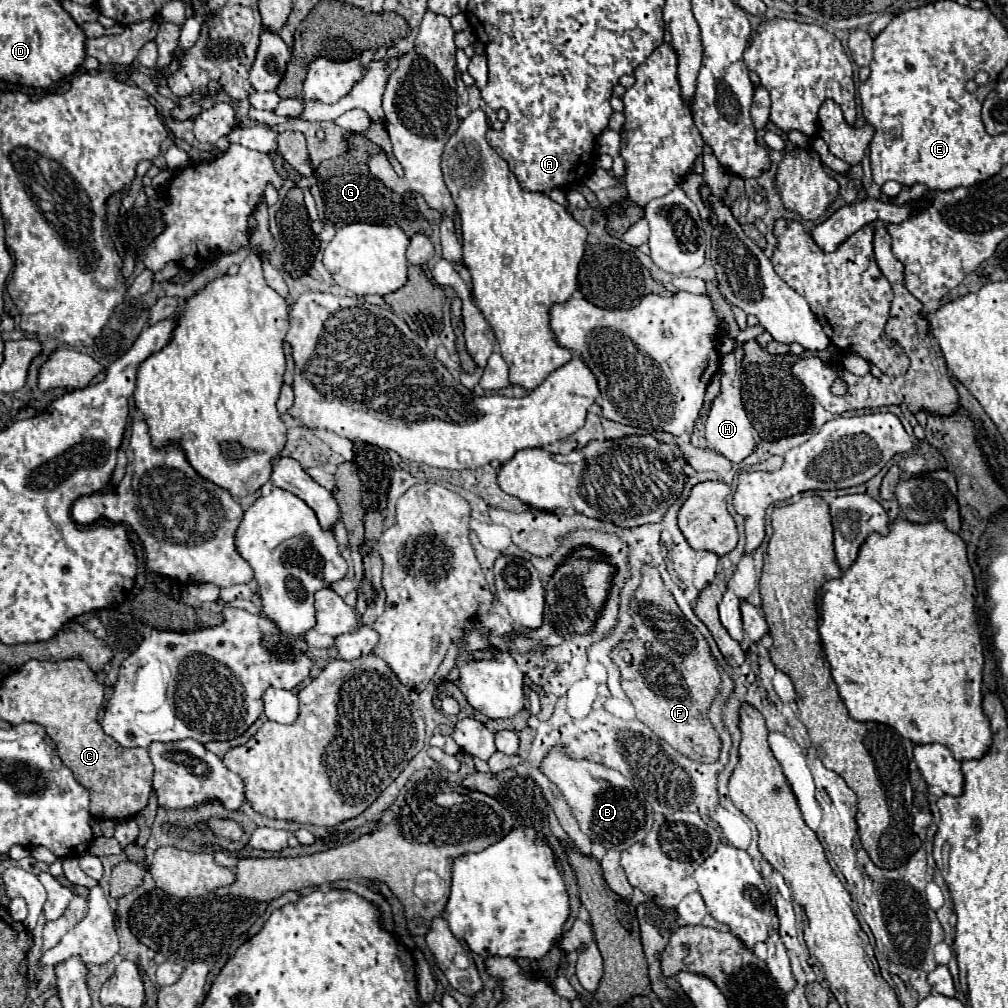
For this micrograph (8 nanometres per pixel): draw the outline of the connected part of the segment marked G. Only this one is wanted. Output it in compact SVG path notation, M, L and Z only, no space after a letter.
M354 133L348 141L348 149L340 157L322 161L318 165L316 181L318 181L318 187L324 197L326 221L336 227L344 227L348 223L358 223L358 221L376 223L376 225L392 225L394 223L408 237L412 237L414 233L424 233L426 237L430 237L432 235L430 223L420 215L416 201L410 197L392 193L382 181L372 177L368 173L368 169L364 169L364 157L368 153L378 153L378 151L380 151L378 145L370 143L364 135Z

